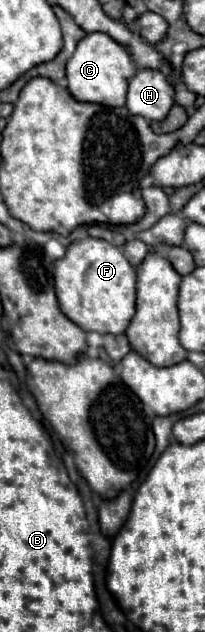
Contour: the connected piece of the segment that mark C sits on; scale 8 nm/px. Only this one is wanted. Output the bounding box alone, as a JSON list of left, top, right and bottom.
[67,32,137,106]

